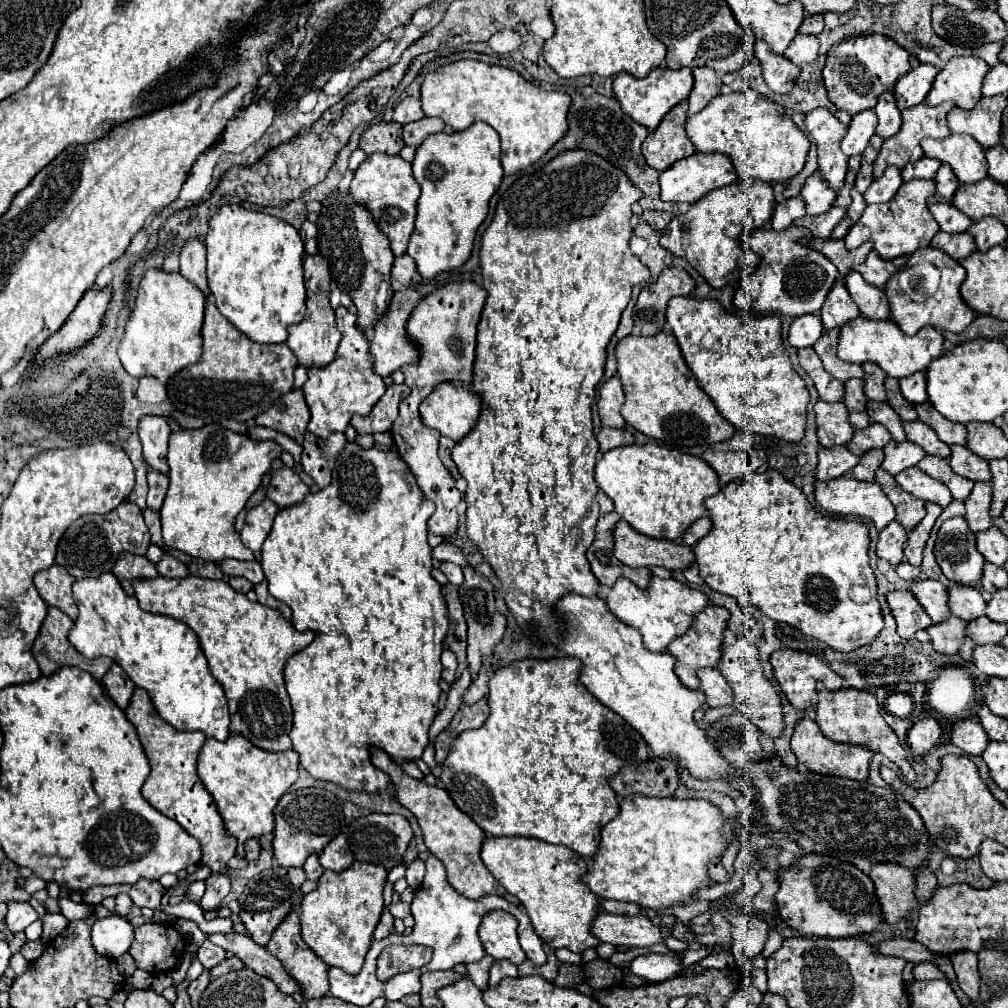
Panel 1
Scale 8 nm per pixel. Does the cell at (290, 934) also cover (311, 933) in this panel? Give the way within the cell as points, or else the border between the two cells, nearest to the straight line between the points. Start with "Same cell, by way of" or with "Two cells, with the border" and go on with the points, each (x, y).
Two cells, with the border (298, 908), (301, 936), (304, 943), (329, 966)

